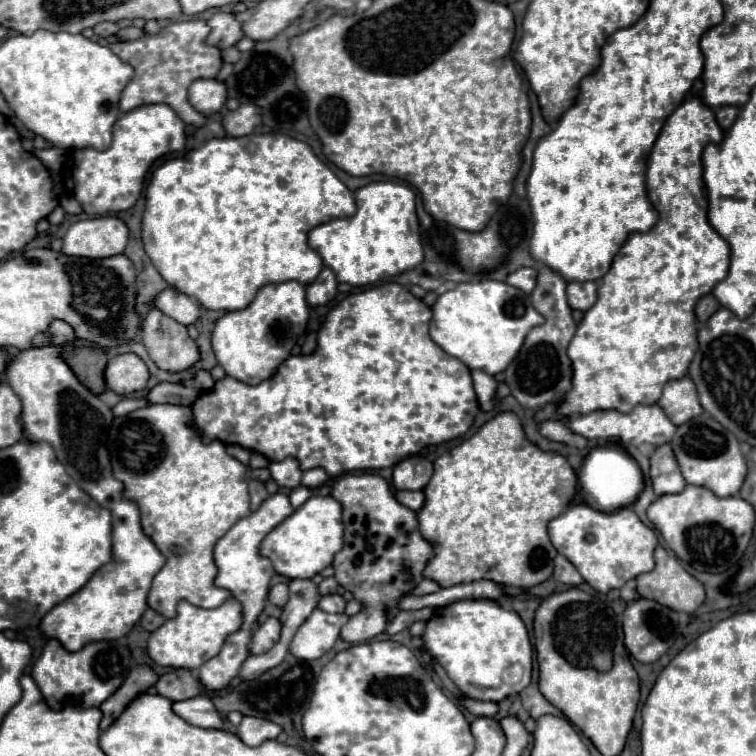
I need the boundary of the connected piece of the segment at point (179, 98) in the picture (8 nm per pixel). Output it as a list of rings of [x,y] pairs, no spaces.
[[[185,20],[171,22],[159,34],[145,34],[139,40],[109,44],[109,48],[135,70],[133,80],[121,94],[119,112],[125,114],[145,104],[169,104],[185,124],[201,128],[205,124],[205,116],[187,102],[187,88],[199,78],[215,78],[223,64],[219,48],[205,44],[207,34],[209,26],[205,20]]]

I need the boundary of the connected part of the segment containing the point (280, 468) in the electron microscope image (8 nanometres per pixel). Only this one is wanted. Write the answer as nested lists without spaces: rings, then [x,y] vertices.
[[[285,458],[281,462],[271,462],[269,464],[269,474],[271,478],[281,486],[281,488],[297,488],[301,486],[301,468],[299,468],[299,462],[295,458]]]

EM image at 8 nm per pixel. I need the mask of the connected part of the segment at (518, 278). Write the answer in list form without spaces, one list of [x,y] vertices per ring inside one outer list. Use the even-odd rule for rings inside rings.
[[[519,268],[507,276],[507,284],[521,288],[525,294],[531,294],[531,290],[535,288],[535,278],[537,278],[535,268]]]

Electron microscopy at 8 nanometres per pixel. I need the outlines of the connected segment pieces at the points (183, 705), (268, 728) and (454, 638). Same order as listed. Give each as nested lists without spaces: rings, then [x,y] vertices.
[[[197,696],[197,698],[191,698],[191,700],[175,702],[173,710],[181,718],[185,718],[189,724],[195,724],[195,726],[201,726],[201,728],[217,728],[217,730],[225,728],[223,716],[219,714],[215,704],[207,696]]]
[[[243,716],[241,724],[237,728],[237,736],[247,746],[259,746],[265,740],[273,740],[273,738],[277,738],[279,732],[281,732],[279,724],[273,724],[265,718],[255,718],[255,716]]]
[[[461,600],[435,610],[423,640],[455,686],[471,698],[499,702],[519,694],[531,682],[533,648],[527,628],[517,612],[499,608],[495,600]]]

